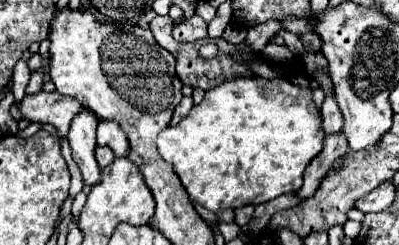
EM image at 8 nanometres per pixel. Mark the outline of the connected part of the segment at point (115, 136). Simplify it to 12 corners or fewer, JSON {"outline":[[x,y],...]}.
{"outline":[[101,120],[97,144],[127,156],[127,136],[117,122]]}

